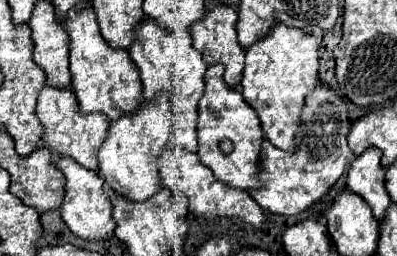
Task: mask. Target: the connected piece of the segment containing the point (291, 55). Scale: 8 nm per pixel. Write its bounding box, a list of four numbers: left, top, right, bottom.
[241,23,319,149]

